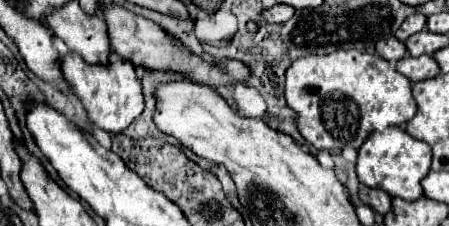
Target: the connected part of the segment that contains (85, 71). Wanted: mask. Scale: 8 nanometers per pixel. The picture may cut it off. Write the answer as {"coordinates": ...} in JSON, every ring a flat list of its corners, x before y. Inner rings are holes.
{"coordinates":[[68,53,62,61,62,75,84,107,88,121,108,133,122,133,144,109,142,85,134,75,134,65,116,53,110,53,110,65,90,65,80,55]]}

